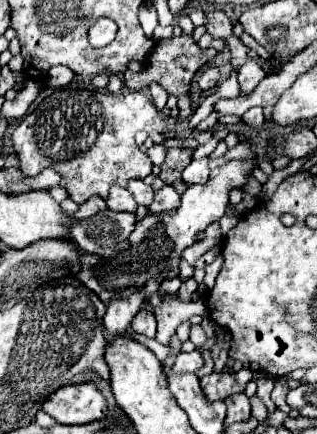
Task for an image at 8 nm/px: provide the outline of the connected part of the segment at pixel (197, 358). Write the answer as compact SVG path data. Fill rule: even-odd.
M191 351L191 353L179 353L175 363L171 365L171 373L179 375L179 373L197 373L203 367L203 357L199 351Z

